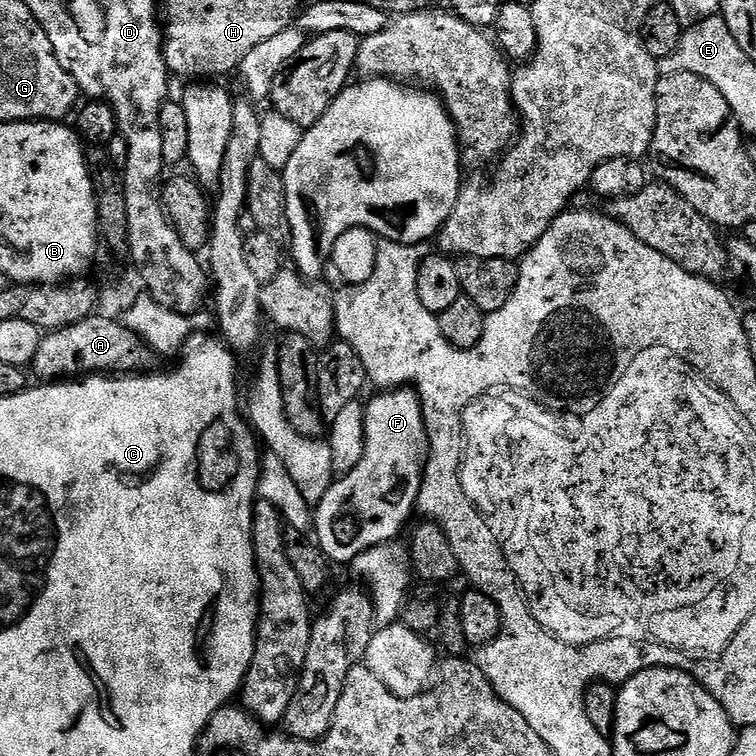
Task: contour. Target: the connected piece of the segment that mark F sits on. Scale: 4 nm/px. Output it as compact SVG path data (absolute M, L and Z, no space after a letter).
M411 387L393 388L381 391L365 407L365 454L358 466L348 473L333 479L326 494L315 505L316 536L315 543L320 545L325 556L333 565L351 565L353 560L380 544L390 544L404 527L409 527L408 519L417 511L417 500L423 484L424 468L428 460L428 430L424 424L423 407L420 396Z

